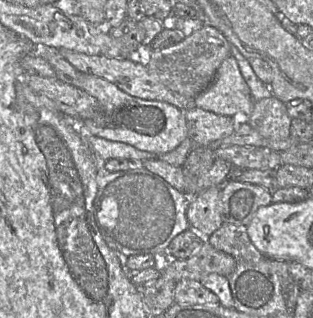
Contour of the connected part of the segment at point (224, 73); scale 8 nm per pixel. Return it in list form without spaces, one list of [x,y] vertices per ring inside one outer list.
[[[231,55],[222,62],[209,87],[195,98],[196,107],[234,119],[247,119],[254,103],[251,90]]]

